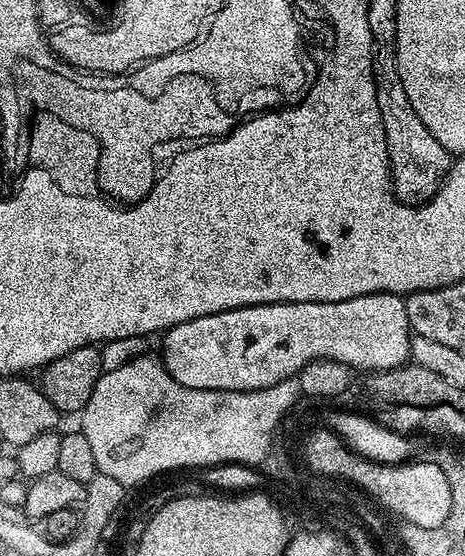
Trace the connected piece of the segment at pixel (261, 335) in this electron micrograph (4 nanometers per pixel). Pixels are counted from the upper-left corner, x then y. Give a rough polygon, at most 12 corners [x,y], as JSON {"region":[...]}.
{"region":[[404,298],[268,303],[164,332],[187,389],[410,362]]}

